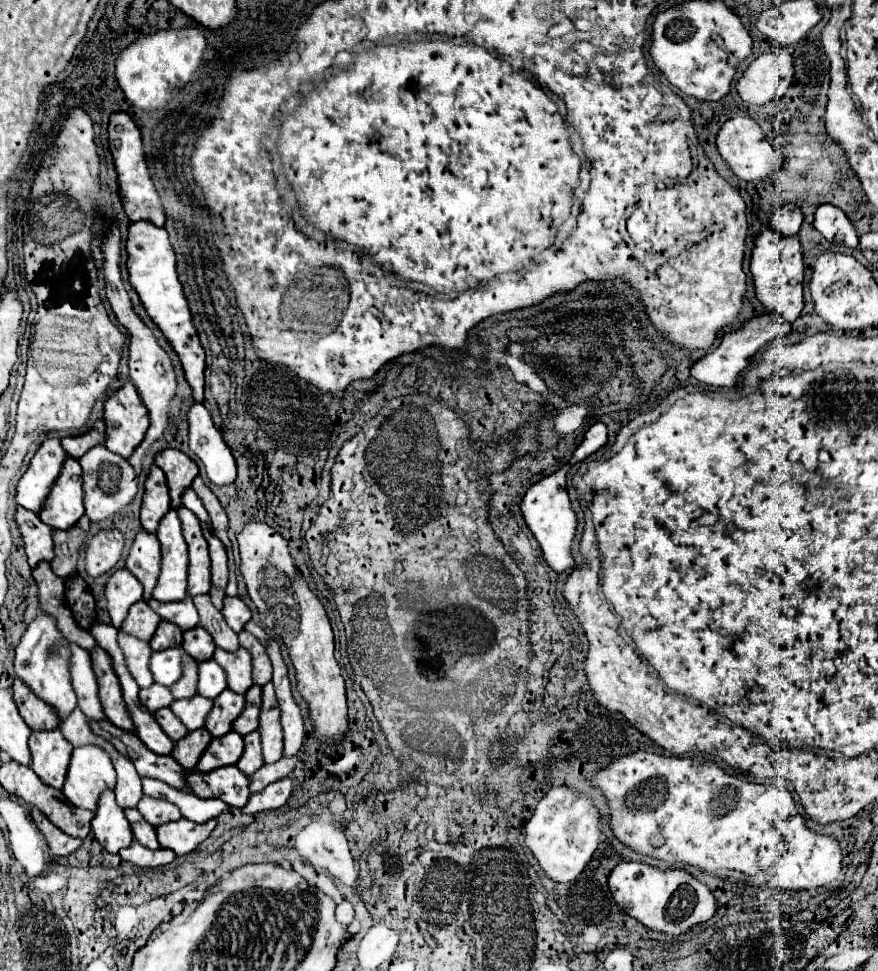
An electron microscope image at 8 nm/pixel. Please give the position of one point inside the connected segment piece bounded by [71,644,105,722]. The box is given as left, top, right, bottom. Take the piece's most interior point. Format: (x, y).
(82, 675)

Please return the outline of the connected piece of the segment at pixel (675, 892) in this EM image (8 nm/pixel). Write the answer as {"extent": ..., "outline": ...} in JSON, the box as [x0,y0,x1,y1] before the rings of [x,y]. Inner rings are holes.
{"extent":[609,862,717,936],"outline":[[[619,862],[609,880],[609,890],[617,904],[633,918],[643,922],[647,928],[679,936],[699,922],[707,922],[717,908],[713,892],[701,884],[695,876],[681,868],[655,868],[641,862]]]}

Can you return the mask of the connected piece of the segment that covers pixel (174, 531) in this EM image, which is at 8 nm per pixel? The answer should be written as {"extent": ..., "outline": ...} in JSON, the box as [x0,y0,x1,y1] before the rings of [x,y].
{"extent":[153,510,189,602],"outline":[[[169,510],[157,530],[161,542],[161,574],[153,598],[161,602],[181,602],[187,598],[187,570],[189,554],[181,532],[181,520],[175,510]]]}

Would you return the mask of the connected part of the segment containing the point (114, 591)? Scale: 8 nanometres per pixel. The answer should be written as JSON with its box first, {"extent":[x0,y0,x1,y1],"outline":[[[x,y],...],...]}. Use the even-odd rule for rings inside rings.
{"extent":[105,570,143,628],"outline":[[[115,570],[105,588],[111,624],[121,628],[129,608],[143,598],[143,584],[129,570]]]}

